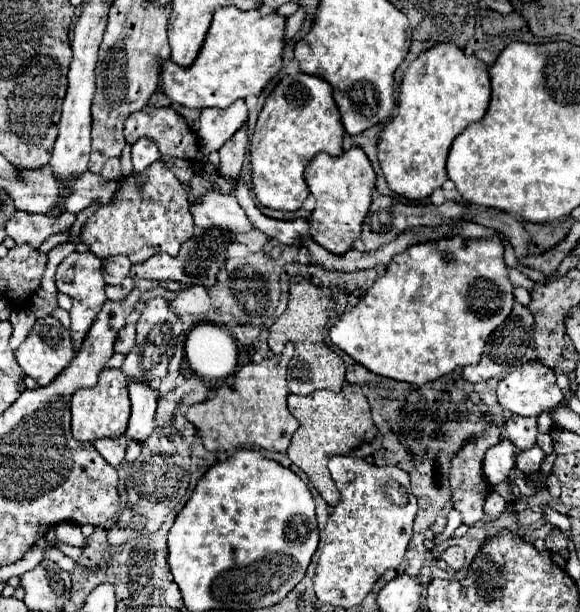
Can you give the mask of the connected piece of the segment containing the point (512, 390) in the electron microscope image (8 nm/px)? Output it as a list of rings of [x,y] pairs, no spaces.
[[[531,360],[519,368],[515,368],[515,372],[507,374],[497,388],[497,398],[501,408],[519,414],[519,416],[539,416],[545,410],[551,410],[553,406],[557,406],[557,402],[563,400],[563,392],[555,382],[555,370],[541,364],[539,360]]]

